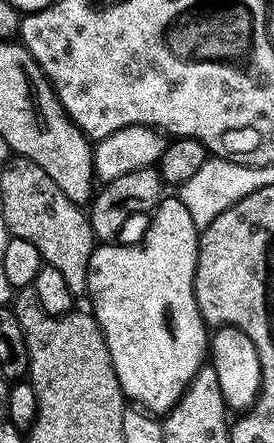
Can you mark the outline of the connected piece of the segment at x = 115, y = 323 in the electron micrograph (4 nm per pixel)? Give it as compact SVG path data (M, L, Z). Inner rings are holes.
M162 196L151 214L153 222L138 245L101 243L94 248L89 260L87 298L93 304L91 313L101 325L115 375L126 398L134 406L154 415L164 415L175 407L185 388L207 361L207 326L195 299L193 276L197 266L199 230L191 219L180 196Z

